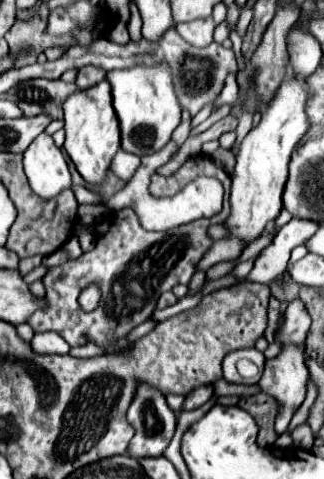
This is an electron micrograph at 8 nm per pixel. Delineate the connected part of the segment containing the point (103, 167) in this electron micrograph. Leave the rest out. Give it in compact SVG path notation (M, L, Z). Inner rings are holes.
M107 81L97 83L87 91L75 91L63 105L65 109L65 151L75 163L81 177L91 185L101 185L107 179L111 161L121 149L121 129L111 105L111 87Z

